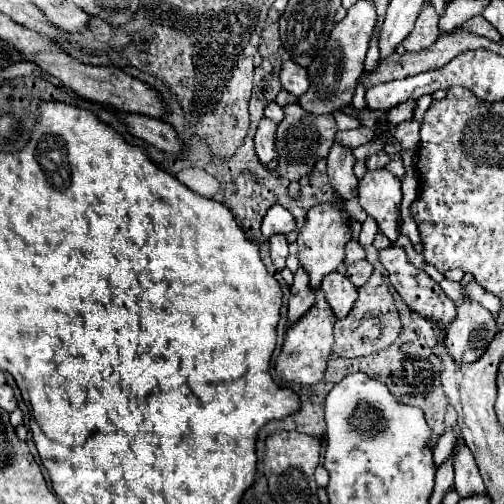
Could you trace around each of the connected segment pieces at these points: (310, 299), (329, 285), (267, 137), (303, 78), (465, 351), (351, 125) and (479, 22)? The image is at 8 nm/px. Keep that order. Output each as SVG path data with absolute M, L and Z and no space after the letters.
M299 268L291 284L291 296L289 296L289 306L287 306L287 328L299 322L313 304L315 304L315 292L309 288L307 274Z
M341 272L327 274L323 278L321 290L325 292L325 300L339 320L349 314L353 302L357 300L357 288Z
M261 118L259 130L255 134L255 154L257 154L259 162L273 172L279 162L279 152L275 146L275 130L277 130L275 122L271 122L269 118Z
M285 60L281 66L281 86L293 96L301 96L309 88L307 70L301 66L295 66L295 62L291 60Z
M463 302L457 306L457 318L447 326L447 354L457 366L471 364L485 354L497 332L495 318L479 302Z
M336 113L334 117L339 131L351 130L361 125L359 120L345 113Z
M473 16L473 18L467 20L465 26L461 26L461 28L467 30L467 32L471 32L471 34L479 34L479 36L483 36L483 38L487 38L487 40L501 42L499 32L497 32L497 30L483 18L483 16Z

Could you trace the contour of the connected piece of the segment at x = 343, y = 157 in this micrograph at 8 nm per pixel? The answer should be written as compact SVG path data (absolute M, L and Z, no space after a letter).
M333 144L329 156L327 156L327 176L329 176L329 184L333 186L335 194L347 202L353 198L359 180L353 174L353 152L351 148L343 148L339 144Z

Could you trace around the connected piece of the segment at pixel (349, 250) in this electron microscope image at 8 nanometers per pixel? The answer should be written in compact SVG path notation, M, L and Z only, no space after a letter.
M353 238L347 242L345 246L345 264L353 264L357 260L363 260L365 258L365 250L361 248L361 244Z

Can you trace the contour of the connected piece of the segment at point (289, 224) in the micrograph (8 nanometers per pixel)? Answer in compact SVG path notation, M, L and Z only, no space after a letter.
M275 204L267 210L267 214L263 216L263 224L261 224L261 232L263 232L263 238L269 240L273 234L289 234L295 230L295 218L293 214Z

